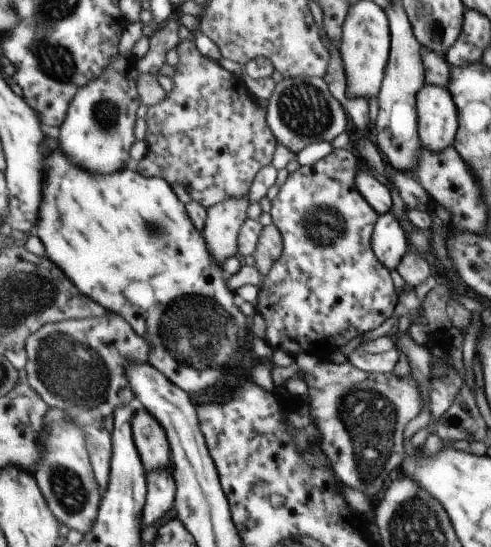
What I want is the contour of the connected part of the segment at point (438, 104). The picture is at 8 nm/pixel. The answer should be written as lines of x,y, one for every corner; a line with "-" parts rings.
424,84
414,100
422,148
434,154
444,152
454,144
458,132
458,112
450,92
442,86

